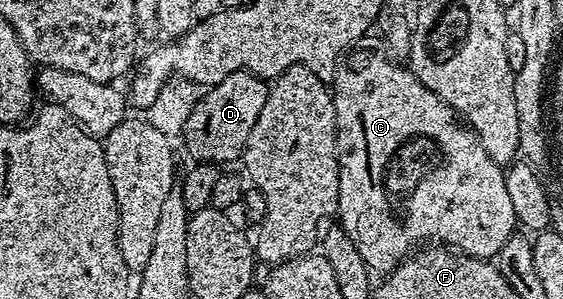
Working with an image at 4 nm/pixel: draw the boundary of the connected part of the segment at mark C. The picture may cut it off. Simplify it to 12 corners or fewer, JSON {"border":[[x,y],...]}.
{"border":[[411,68],[330,82],[339,225],[376,275],[495,258],[505,170]]}

